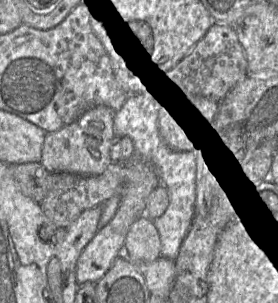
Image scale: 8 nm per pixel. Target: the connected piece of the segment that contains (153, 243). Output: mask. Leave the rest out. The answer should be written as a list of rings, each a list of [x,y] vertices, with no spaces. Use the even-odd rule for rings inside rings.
[[[141,216],[128,229],[124,252],[129,260],[152,262],[161,256],[161,242],[153,222]]]

